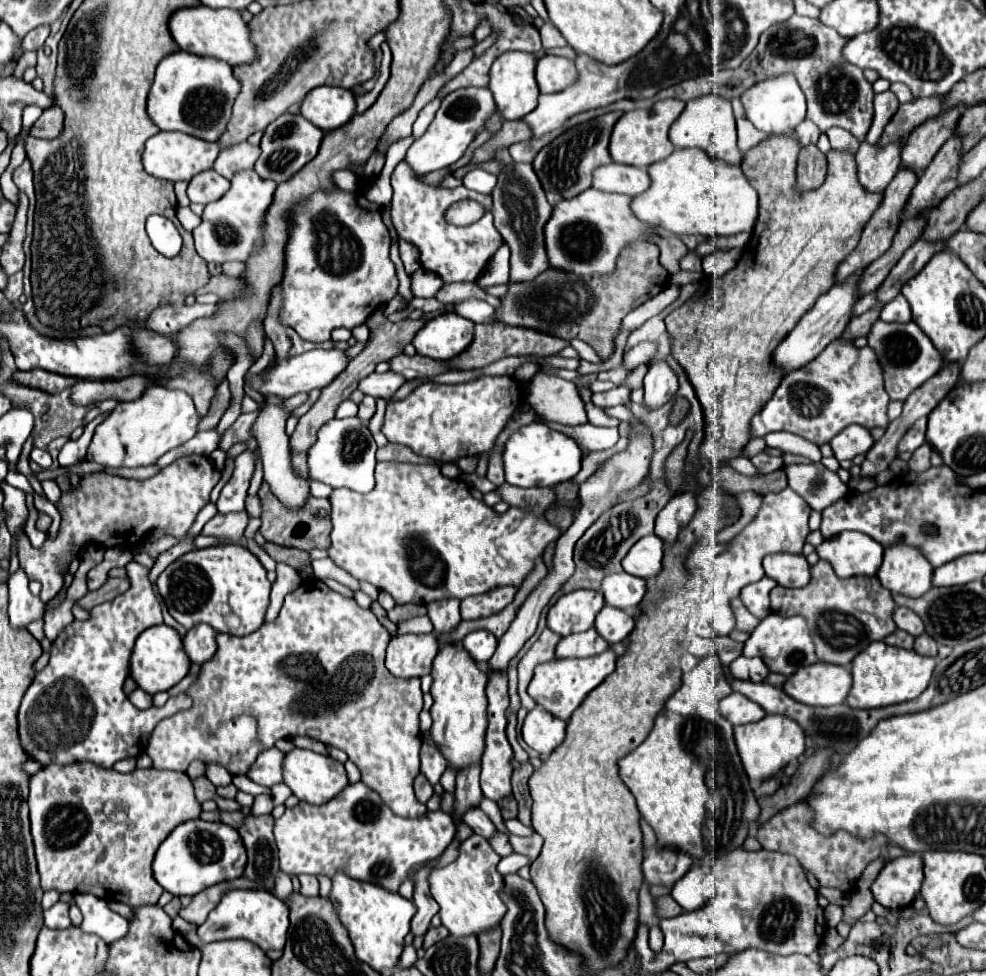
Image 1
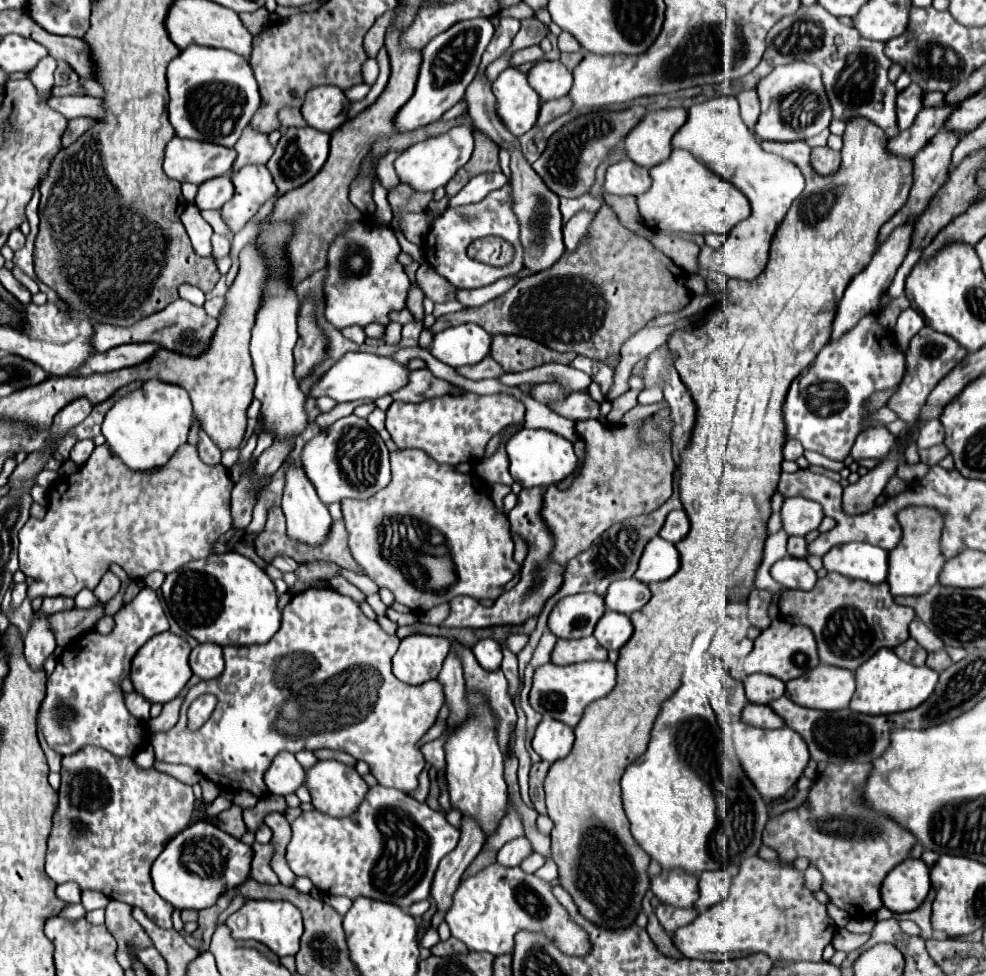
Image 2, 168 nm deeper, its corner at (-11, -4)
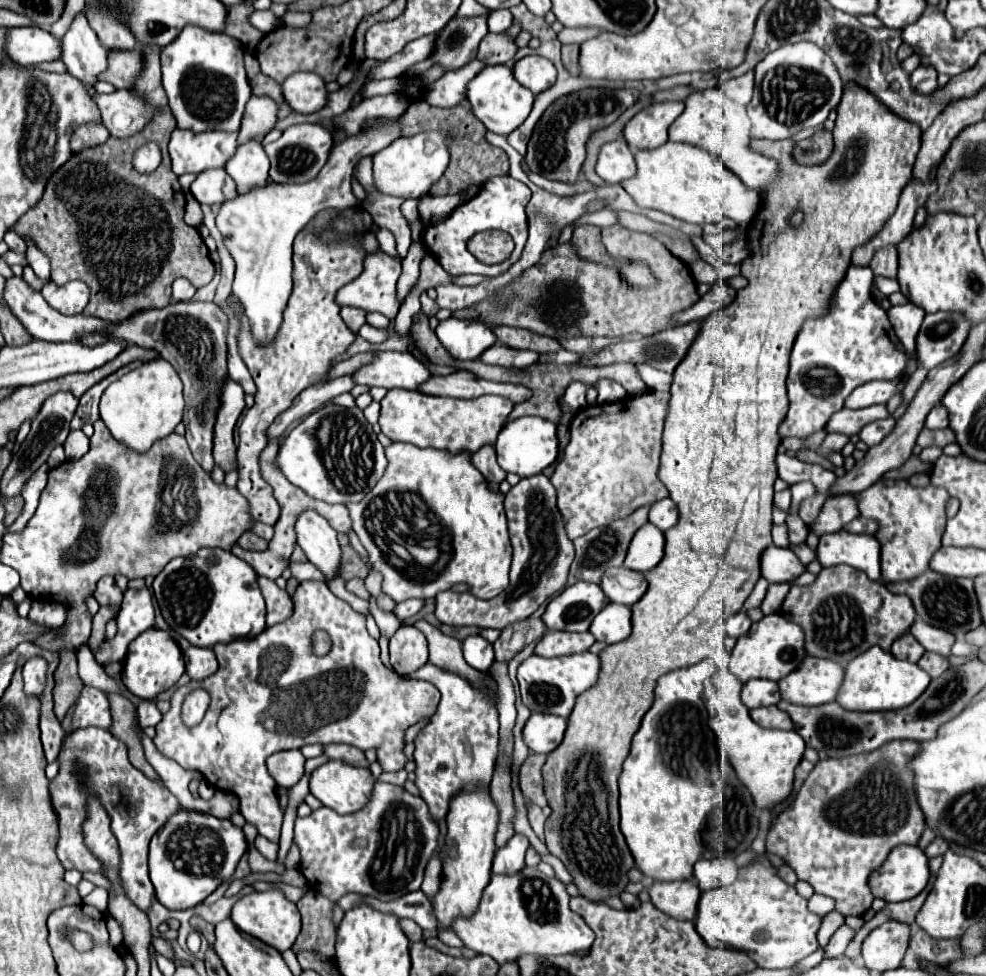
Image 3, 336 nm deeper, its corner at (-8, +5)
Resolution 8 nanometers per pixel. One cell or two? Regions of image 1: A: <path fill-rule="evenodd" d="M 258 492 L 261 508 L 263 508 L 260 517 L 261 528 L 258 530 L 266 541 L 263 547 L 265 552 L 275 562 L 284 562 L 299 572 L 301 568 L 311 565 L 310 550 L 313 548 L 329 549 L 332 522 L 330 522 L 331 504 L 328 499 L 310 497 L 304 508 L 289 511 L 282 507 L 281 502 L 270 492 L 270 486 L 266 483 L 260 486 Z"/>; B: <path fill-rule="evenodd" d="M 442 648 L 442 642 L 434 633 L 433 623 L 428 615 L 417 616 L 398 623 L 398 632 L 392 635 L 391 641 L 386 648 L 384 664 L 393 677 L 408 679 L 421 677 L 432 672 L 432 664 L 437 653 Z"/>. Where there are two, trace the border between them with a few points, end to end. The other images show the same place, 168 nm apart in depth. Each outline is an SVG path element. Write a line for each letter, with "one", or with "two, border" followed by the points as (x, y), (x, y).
A: two, border (266, 543), (272, 542), (281, 546), (304, 549), (309, 552)
B: two, border (433, 632), (408, 632), (396, 635)

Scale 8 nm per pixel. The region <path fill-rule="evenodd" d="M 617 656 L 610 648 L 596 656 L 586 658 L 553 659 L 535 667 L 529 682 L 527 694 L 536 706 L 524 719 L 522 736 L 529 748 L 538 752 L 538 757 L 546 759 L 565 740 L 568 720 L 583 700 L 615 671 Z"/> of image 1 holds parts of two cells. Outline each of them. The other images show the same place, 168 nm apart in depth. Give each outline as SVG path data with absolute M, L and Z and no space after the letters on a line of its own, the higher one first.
M610 648L596 656L586 658L553 659L535 667L533 678L529 682L527 694L538 707L553 714L557 719L568 722L573 711L580 707L583 700L615 671L617 656Z
M536 705L524 719L523 740L538 757L546 759L565 740L567 724Z

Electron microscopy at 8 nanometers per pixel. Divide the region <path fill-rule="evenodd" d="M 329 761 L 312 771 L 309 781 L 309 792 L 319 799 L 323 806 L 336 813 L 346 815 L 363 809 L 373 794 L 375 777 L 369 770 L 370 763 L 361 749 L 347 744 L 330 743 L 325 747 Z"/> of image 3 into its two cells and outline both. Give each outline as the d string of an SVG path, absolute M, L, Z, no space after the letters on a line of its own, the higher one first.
M330 743L325 747L324 754L329 760L342 761L353 767L369 768L370 765L365 753L353 745Z
M329 760L312 771L309 781L309 792L319 799L323 806L333 809L336 813L346 815L363 809L373 794L375 777L369 768L353 767L342 761Z

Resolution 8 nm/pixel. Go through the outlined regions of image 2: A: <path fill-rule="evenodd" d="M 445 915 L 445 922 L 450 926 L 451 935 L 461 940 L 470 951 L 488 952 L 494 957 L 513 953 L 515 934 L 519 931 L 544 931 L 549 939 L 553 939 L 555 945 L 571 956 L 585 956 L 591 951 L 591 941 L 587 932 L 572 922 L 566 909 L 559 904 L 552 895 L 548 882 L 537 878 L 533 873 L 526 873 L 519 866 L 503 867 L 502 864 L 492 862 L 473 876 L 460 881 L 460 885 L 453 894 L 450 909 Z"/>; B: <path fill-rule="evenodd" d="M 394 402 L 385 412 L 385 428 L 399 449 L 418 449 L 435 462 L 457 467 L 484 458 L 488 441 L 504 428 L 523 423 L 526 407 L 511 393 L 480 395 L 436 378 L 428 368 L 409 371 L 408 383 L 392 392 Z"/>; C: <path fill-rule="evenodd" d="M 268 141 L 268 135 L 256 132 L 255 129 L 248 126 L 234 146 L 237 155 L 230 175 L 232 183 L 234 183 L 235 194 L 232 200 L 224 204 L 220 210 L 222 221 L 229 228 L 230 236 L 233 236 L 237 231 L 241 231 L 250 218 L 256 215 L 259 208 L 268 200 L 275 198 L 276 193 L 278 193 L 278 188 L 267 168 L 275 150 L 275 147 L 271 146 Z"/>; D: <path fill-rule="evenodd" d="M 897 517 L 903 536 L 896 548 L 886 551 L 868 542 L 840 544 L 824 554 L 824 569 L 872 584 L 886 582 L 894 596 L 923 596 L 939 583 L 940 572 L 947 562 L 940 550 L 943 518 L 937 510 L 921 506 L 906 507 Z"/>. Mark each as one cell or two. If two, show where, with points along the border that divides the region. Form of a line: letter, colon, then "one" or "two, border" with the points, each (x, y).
A: one
B: two, border (465, 392), (445, 393), (416, 402), (394, 401)
C: two, border (266, 165), (244, 165), (231, 173)
D: two, border (888, 551), (887, 566), (885, 581)

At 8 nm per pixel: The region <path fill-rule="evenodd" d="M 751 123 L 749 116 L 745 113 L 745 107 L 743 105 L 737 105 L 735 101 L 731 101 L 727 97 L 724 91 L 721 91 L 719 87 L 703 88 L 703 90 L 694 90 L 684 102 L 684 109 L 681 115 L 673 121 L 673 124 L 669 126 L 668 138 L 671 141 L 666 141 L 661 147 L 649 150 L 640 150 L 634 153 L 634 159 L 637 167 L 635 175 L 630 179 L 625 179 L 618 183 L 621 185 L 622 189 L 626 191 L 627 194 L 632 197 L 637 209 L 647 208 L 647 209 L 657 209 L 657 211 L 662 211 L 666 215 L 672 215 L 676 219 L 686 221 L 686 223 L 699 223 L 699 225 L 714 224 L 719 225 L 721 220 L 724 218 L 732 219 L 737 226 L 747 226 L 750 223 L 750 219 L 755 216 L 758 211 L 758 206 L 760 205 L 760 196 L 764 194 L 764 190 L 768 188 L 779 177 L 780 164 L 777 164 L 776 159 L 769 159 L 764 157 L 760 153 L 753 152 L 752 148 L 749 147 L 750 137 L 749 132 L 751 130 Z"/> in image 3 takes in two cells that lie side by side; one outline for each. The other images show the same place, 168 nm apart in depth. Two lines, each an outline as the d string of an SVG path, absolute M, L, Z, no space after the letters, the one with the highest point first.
M704 87L703 90L694 90L694 93L685 99L683 112L669 126L668 138L674 142L696 145L721 158L742 184L762 196L764 190L779 177L780 164L777 164L776 159L764 157L749 147L751 126L743 105L731 101L719 87Z
M666 141L661 147L634 153L635 175L618 183L632 197L637 209L657 209L686 223L719 225L724 218L747 226L760 205L760 196L747 188L721 158L684 142Z

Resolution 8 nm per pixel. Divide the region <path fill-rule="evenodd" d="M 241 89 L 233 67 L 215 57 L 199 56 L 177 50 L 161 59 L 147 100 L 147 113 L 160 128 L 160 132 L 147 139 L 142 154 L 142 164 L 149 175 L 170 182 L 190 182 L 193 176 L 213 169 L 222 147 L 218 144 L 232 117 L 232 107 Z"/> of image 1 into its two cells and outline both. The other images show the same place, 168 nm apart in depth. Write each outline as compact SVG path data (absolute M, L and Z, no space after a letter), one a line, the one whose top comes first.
M177 50L161 59L147 100L147 113L160 131L176 131L196 136L206 142L218 142L227 130L232 117L232 107L241 89L233 67L215 57L199 56L185 50Z
M160 131L147 139L142 154L142 164L149 175L170 182L190 182L193 176L213 169L222 147L218 142L206 142L196 136L176 131Z

